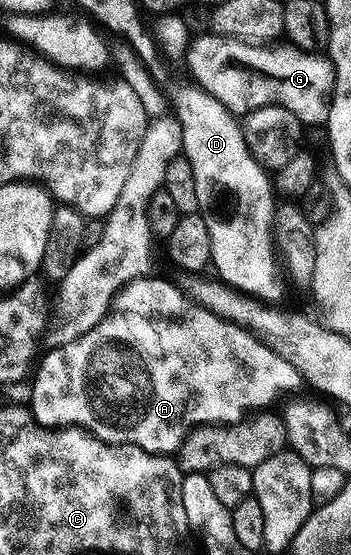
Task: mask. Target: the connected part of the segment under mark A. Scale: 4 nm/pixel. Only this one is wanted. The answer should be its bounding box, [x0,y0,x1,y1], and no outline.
[28,275,300,454]

